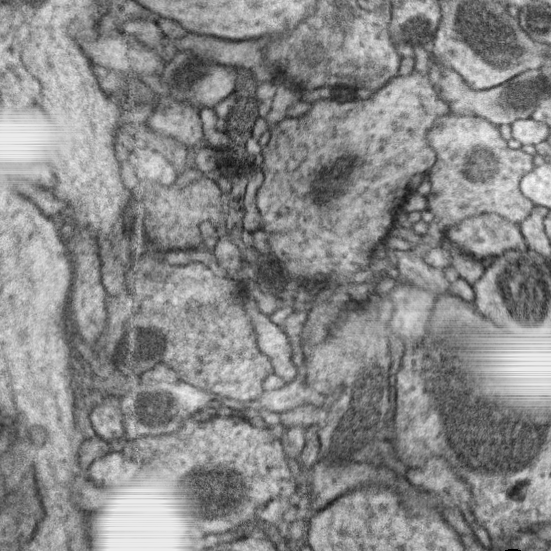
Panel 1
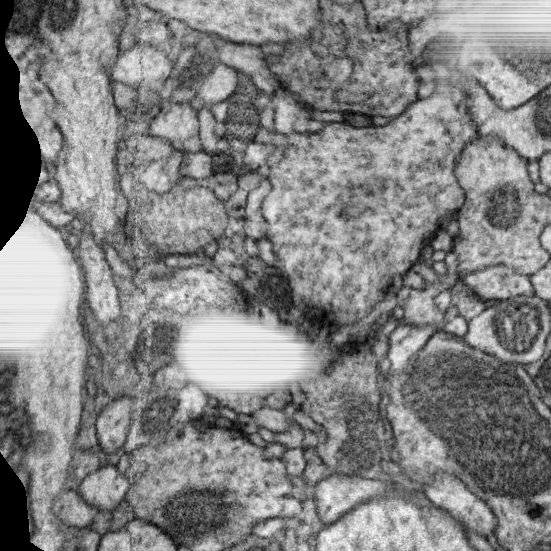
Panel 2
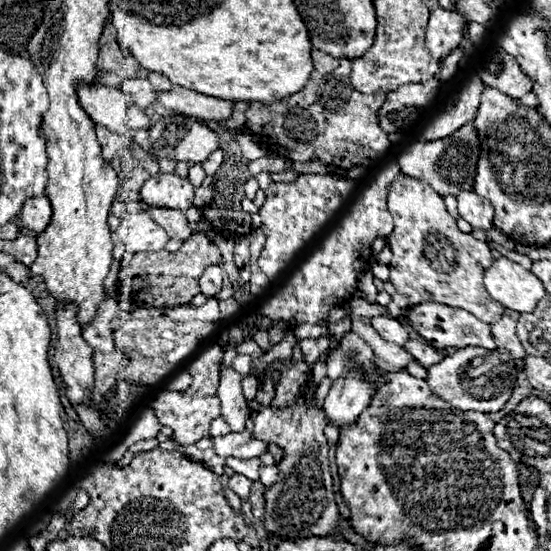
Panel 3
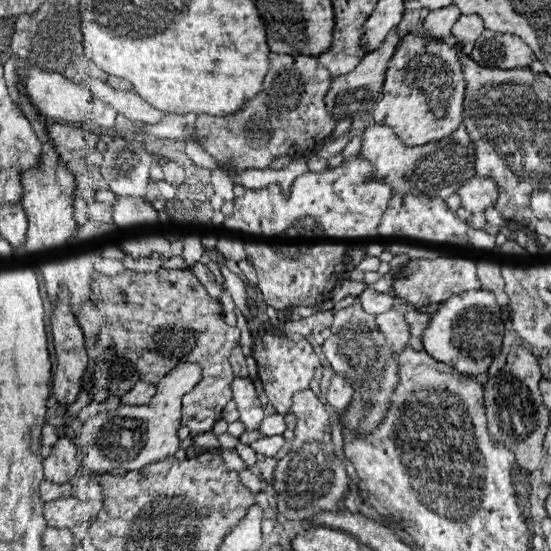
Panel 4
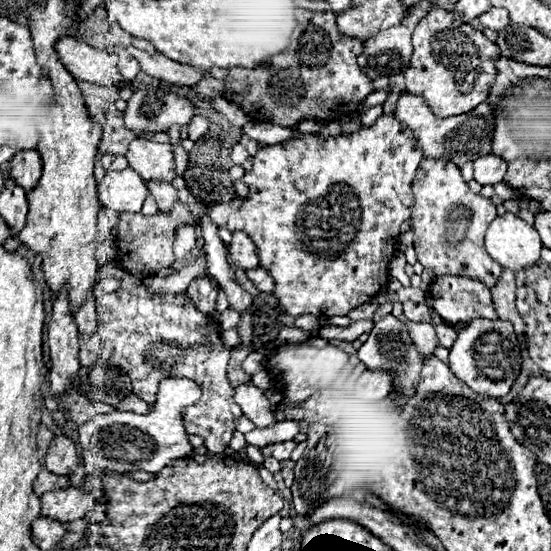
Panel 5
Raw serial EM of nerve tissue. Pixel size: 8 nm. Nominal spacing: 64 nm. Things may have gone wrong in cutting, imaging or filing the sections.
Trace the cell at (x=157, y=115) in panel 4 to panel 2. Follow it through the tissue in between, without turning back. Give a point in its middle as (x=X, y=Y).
(x=250, y=61)

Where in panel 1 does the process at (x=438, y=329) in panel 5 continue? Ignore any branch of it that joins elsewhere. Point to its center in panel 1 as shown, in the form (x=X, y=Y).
(x=469, y=269)

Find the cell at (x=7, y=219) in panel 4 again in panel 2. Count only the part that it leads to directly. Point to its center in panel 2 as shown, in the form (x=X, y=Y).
(x=47, y=139)

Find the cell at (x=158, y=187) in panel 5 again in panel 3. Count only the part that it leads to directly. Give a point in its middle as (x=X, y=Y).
(x=178, y=226)

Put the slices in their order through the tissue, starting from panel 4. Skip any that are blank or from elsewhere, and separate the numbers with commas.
4, 5, 3, 1, 2

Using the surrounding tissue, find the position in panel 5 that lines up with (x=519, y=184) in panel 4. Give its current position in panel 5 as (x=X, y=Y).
(x=526, y=161)

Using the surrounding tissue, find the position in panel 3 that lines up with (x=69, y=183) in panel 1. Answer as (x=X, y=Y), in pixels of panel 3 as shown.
(x=48, y=257)

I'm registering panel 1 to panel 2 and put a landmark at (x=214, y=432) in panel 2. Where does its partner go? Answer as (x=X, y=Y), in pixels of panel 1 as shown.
(x=216, y=421)

